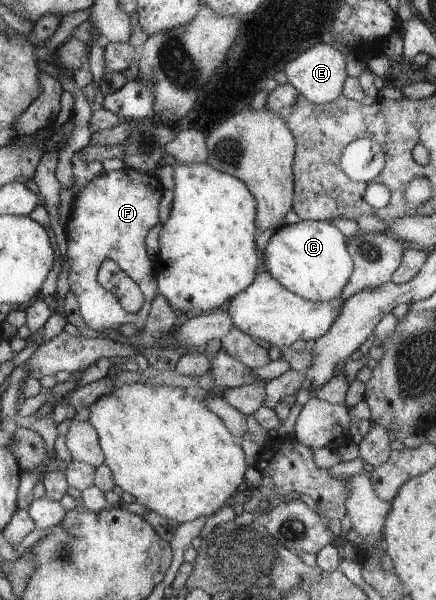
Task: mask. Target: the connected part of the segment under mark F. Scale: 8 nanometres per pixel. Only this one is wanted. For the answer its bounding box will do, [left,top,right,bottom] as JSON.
[65,168,162,333]

